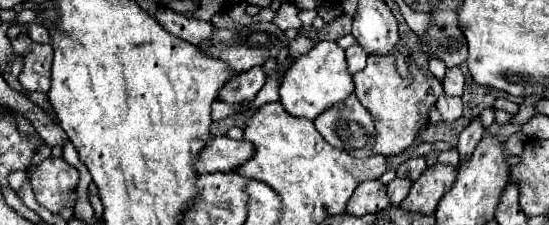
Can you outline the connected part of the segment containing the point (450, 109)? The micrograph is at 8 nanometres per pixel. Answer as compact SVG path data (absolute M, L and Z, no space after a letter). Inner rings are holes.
M443 94L441 98L437 98L437 104L435 104L437 112L441 114L443 122L453 122L461 116L461 98L459 96L447 96Z

